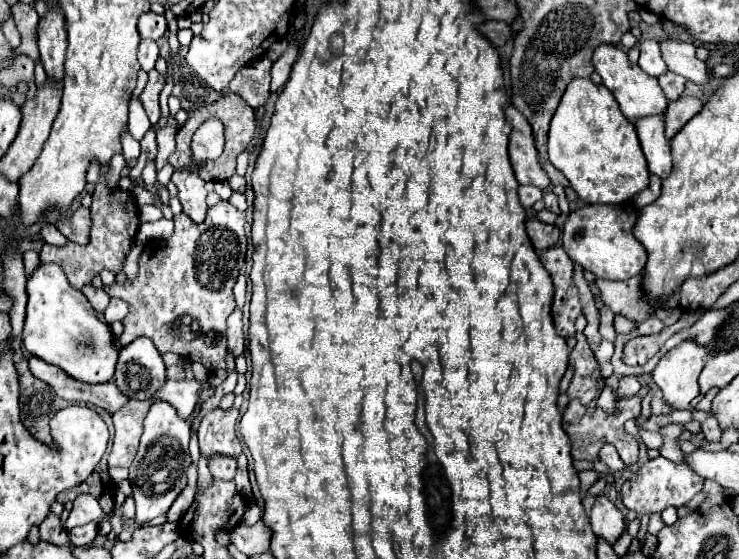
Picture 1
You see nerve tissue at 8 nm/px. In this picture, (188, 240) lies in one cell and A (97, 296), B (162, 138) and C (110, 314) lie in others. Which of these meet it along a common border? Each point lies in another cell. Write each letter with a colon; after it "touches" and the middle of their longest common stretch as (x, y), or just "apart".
A: touches (106, 292)
B: apart
C: touches (127, 303)

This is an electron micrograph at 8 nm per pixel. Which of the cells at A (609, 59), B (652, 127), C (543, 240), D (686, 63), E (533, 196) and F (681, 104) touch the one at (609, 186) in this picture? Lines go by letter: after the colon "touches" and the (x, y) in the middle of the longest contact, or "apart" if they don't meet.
A: touches (617, 103)
B: touches (641, 148)
C: apart
D: apart
E: apart
F: apart

